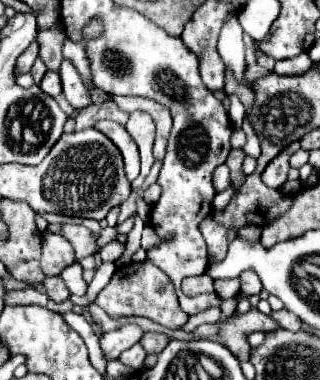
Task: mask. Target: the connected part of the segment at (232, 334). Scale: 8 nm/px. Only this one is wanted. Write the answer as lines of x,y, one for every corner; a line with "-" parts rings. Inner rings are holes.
250,308
242,316
230,316
219,328
219,336
225,346
238,358
239,361
249,361
251,346
247,336
254,330
276,330
278,324
262,314
258,308

